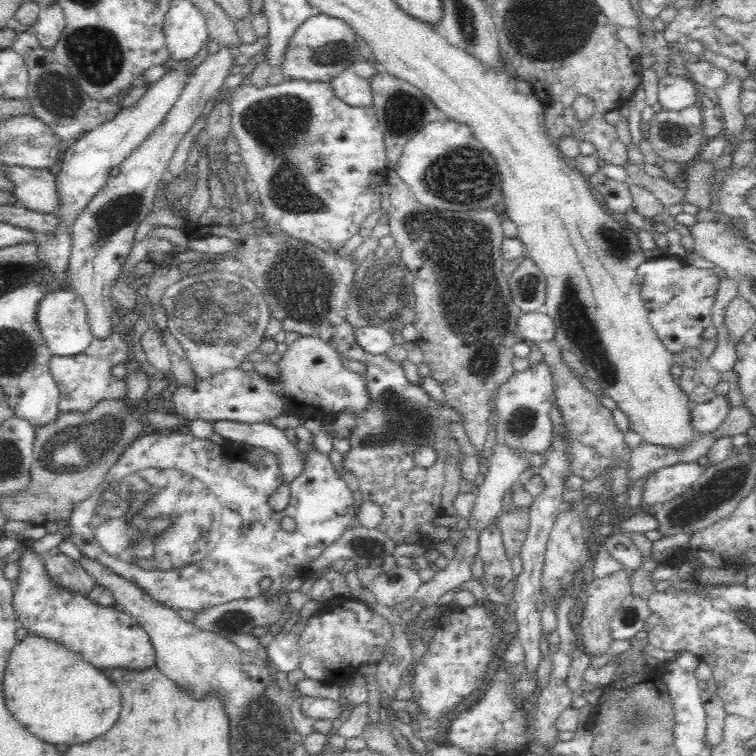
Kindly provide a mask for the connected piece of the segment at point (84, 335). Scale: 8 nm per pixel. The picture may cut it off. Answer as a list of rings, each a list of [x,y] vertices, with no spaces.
[[[54,291],[39,304],[40,331],[50,352],[56,356],[74,356],[84,352],[93,340],[85,306],[76,295],[68,291]]]

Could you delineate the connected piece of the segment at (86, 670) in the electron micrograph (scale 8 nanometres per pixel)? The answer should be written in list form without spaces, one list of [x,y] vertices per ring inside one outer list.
[[[31,633],[12,649],[4,676],[8,711],[44,743],[85,744],[108,732],[120,718],[121,693],[117,685],[112,684],[106,673],[80,658],[63,644]]]

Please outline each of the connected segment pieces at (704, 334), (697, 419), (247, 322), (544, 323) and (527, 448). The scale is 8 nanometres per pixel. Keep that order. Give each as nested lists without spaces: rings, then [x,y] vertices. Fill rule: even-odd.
[[[673,256],[640,264],[637,281],[650,325],[671,353],[700,347],[703,342],[716,338],[711,312],[720,279],[712,271],[687,265],[685,260]]]
[[[717,395],[702,404],[691,405],[690,425],[692,425],[694,436],[714,432],[724,422],[730,407],[729,401],[723,395]]]
[[[214,271],[186,275],[165,288],[160,302],[167,312],[168,329],[186,351],[194,374],[204,380],[226,368],[240,367],[247,360],[248,352],[259,350],[262,338],[271,339],[282,330],[280,320],[271,320],[262,291],[244,276]]]
[[[538,310],[520,313],[515,331],[519,339],[529,344],[540,340],[555,339],[555,325],[547,314]]]
[[[540,362],[530,364],[523,372],[516,371],[500,388],[494,399],[494,420],[496,420],[496,442],[522,453],[544,455],[552,440],[552,421],[549,412],[554,399],[554,385],[548,365]]]

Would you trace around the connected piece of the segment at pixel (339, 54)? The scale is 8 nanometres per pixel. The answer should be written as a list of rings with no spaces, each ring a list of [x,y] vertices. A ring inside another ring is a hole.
[[[317,12],[307,18],[293,32],[284,52],[280,56],[280,64],[276,64],[274,72],[280,73],[285,80],[331,80],[338,72],[348,68],[352,59],[358,57],[357,42],[352,29],[342,19],[337,19]]]

